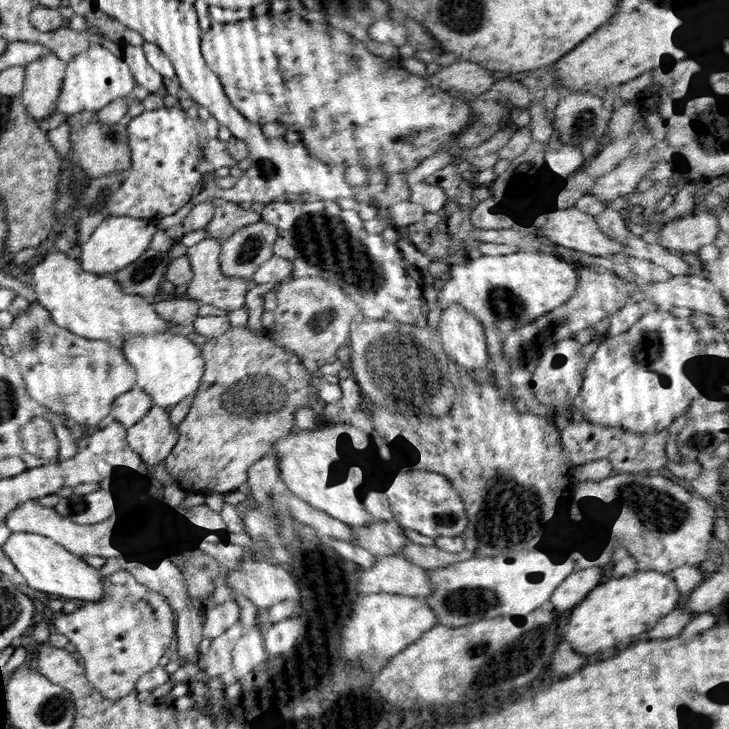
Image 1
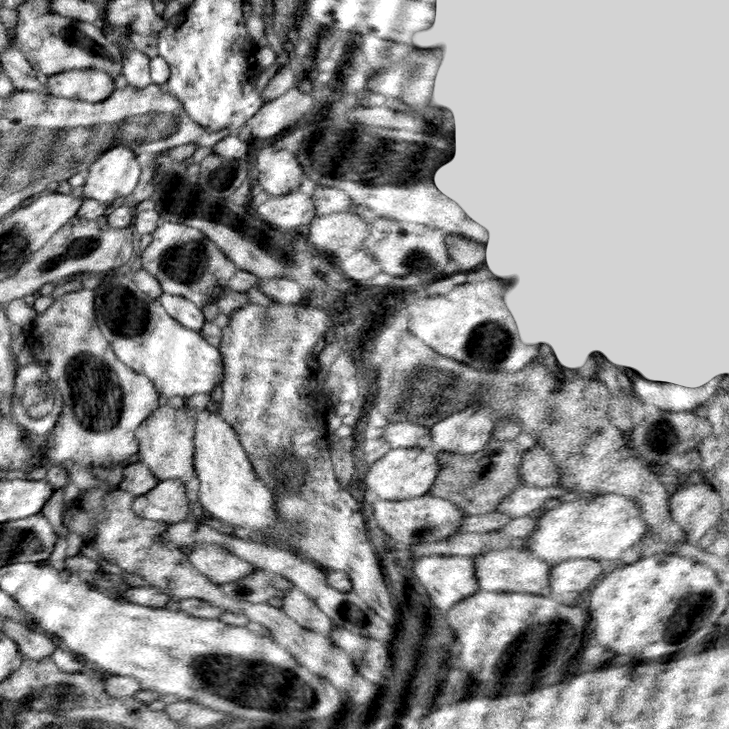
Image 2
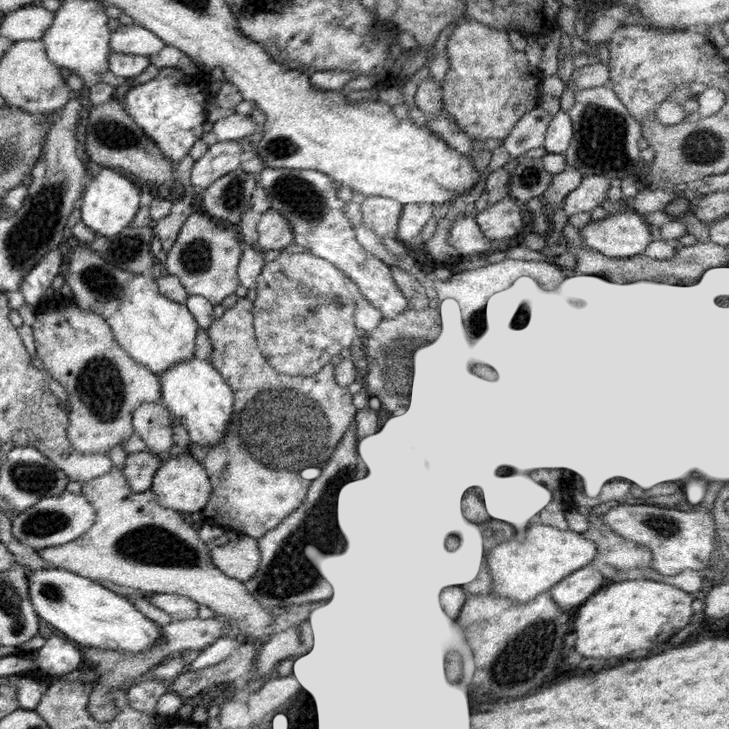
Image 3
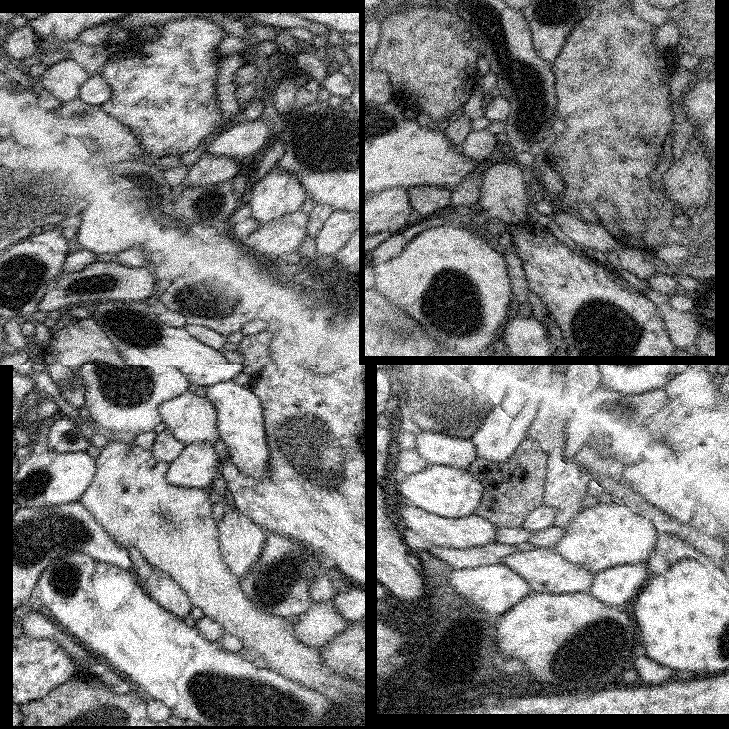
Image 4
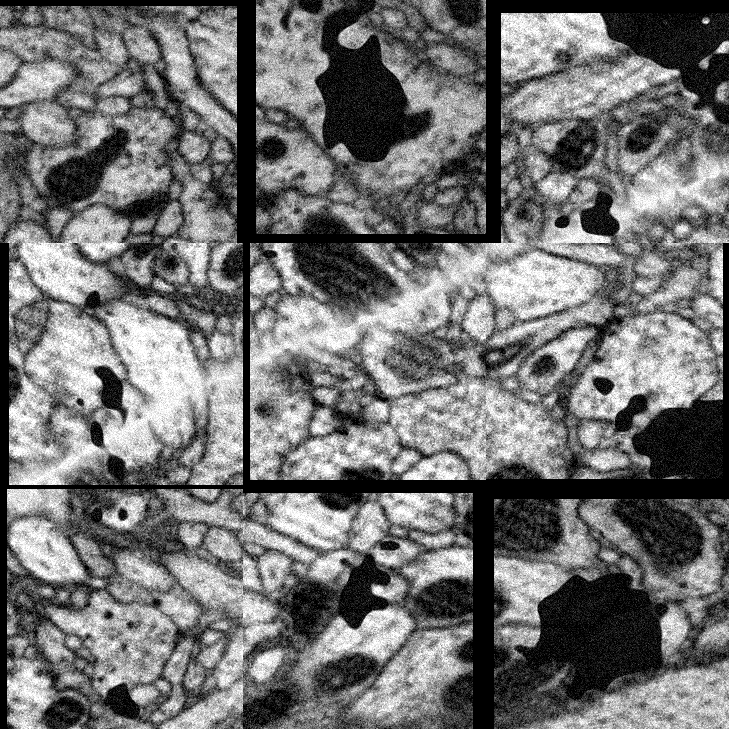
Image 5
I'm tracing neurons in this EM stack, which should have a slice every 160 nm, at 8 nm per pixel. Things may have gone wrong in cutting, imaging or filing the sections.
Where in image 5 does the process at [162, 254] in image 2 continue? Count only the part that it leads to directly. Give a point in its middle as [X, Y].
[192, 246]

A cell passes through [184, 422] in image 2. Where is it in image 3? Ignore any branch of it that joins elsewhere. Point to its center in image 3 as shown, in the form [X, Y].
[151, 422]

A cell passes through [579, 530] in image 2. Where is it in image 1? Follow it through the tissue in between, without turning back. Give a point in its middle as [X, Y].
[519, 583]

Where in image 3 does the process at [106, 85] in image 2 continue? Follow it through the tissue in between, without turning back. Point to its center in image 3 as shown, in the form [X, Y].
[26, 80]

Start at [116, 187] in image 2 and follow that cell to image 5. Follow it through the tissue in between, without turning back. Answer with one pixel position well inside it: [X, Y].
[90, 239]

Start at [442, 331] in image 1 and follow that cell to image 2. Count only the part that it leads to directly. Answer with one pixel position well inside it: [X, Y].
[463, 432]

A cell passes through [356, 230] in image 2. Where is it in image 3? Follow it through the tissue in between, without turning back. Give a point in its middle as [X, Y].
[381, 216]

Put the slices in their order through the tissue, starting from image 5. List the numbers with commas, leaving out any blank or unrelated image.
5, 1, 3, 4, 2

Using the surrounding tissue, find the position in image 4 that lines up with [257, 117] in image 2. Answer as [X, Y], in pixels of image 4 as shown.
[247, 127]

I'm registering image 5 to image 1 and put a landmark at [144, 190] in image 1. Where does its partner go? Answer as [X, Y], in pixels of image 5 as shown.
[119, 178]

